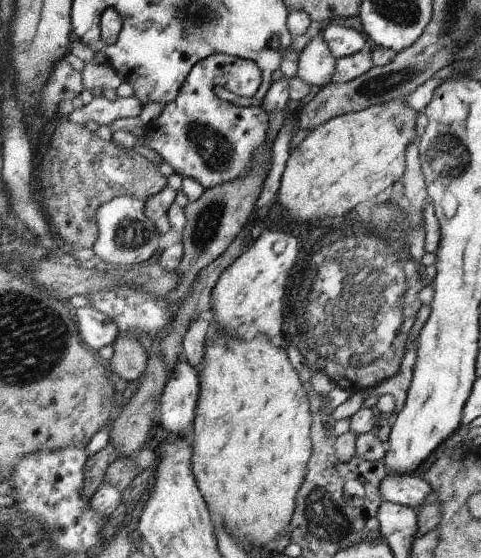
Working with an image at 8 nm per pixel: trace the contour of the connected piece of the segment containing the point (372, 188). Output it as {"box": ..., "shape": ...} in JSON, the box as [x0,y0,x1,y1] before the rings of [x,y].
{"box":[277,99,418,228],"shape":[[[405,99],[336,116],[310,131],[304,141],[290,152],[290,158],[281,177],[277,202],[286,211],[286,223],[291,223],[296,228],[306,223],[308,227],[320,219],[331,221],[328,217],[349,216],[366,203],[378,200],[402,179],[407,167],[407,149],[416,141],[418,135],[418,113],[407,105]]]}

